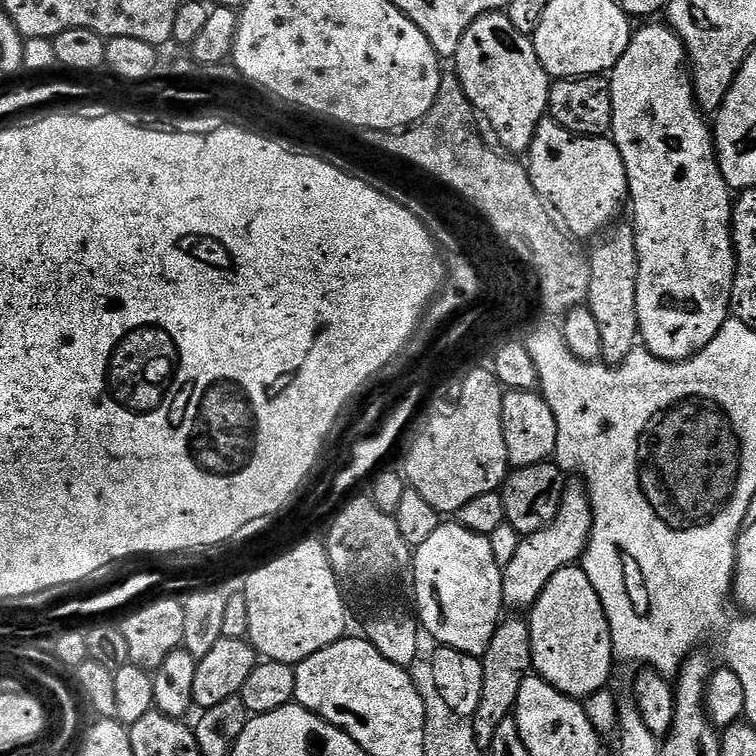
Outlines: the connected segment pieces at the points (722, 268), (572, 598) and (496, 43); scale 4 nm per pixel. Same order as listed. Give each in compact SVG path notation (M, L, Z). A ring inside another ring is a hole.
M648 22L645 28L637 27L632 34L632 41L626 46L626 50L622 54L622 58L618 58L615 68L610 73L610 83L612 85L612 131L610 138L618 146L618 150L624 159L626 166L626 174L628 175L628 196L630 197L630 204L632 200L632 217L630 223L632 229L636 232L636 249L638 250L638 326L640 327L639 339L642 341L643 347L647 348L648 352L654 354L663 360L677 361L690 360L704 349L709 342L718 334L718 330L722 330L722 326L730 318L730 309L732 307L732 291L734 290L734 282L736 281L736 248L732 245L732 206L734 203L733 189L728 187L728 184L722 178L722 170L720 163L716 161L716 142L714 139L713 129L706 121L705 113L701 112L696 104L696 95L692 89L692 73L688 63L688 51L684 49L684 44L678 38L678 34L673 28L669 28L667 23L660 22L660 24L652 24L656 22Z
M583 567L558 570L530 609L528 629L532 639L532 672L562 694L587 698L609 687L612 676L612 635L598 590L590 586Z
M503 11L488 12L462 34L454 63L460 89L482 120L492 127L495 143L508 154L527 153L538 126L548 116L550 87L548 71L542 66L531 39L519 33Z

